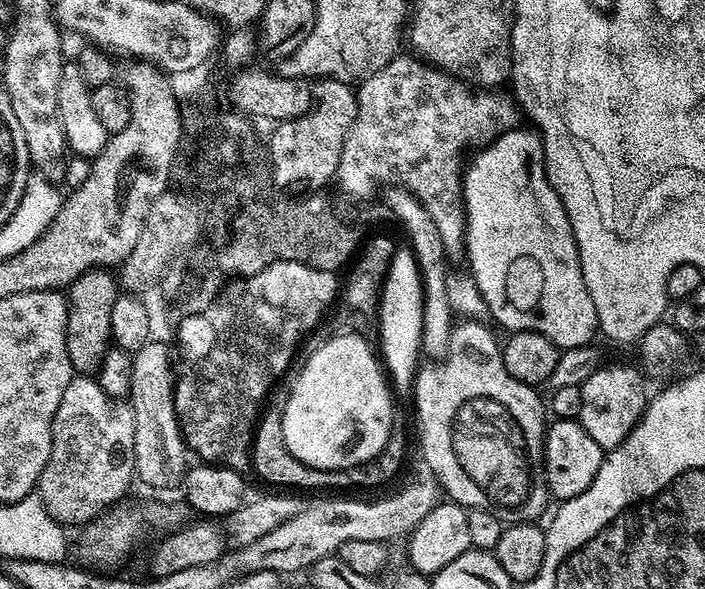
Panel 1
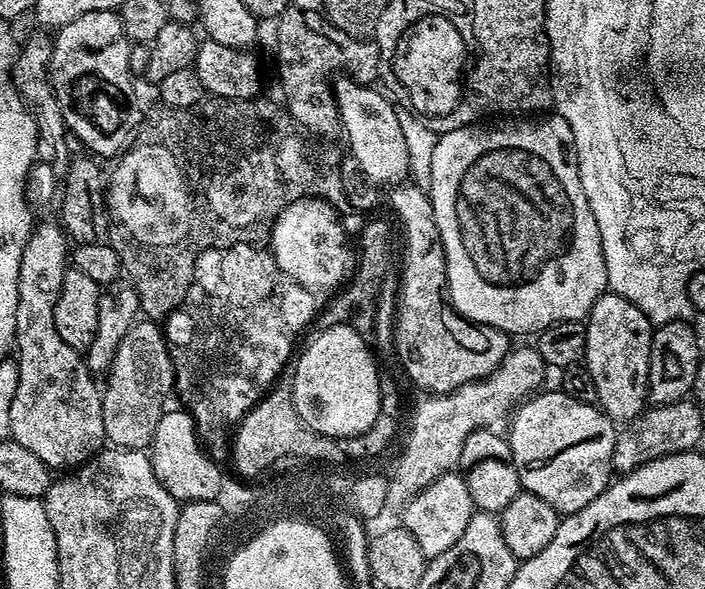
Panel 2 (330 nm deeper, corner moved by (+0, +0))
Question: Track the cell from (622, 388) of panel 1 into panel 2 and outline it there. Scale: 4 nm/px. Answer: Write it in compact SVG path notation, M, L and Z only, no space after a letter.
M611 290L599 296L588 312L586 350L582 363L590 370L590 378L594 378L599 407L613 421L631 422L649 403L648 371L653 331L654 326L646 314L634 306L634 302L626 302L626 298Z

